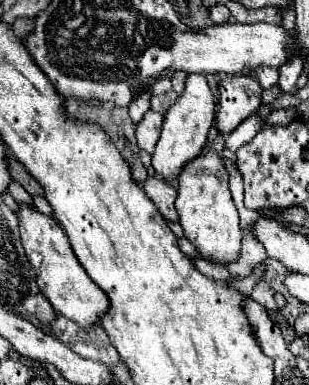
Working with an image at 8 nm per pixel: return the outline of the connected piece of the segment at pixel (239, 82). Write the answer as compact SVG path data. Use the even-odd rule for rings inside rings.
M225 76L219 86L215 126L219 134L231 134L261 106L261 86L251 76Z

